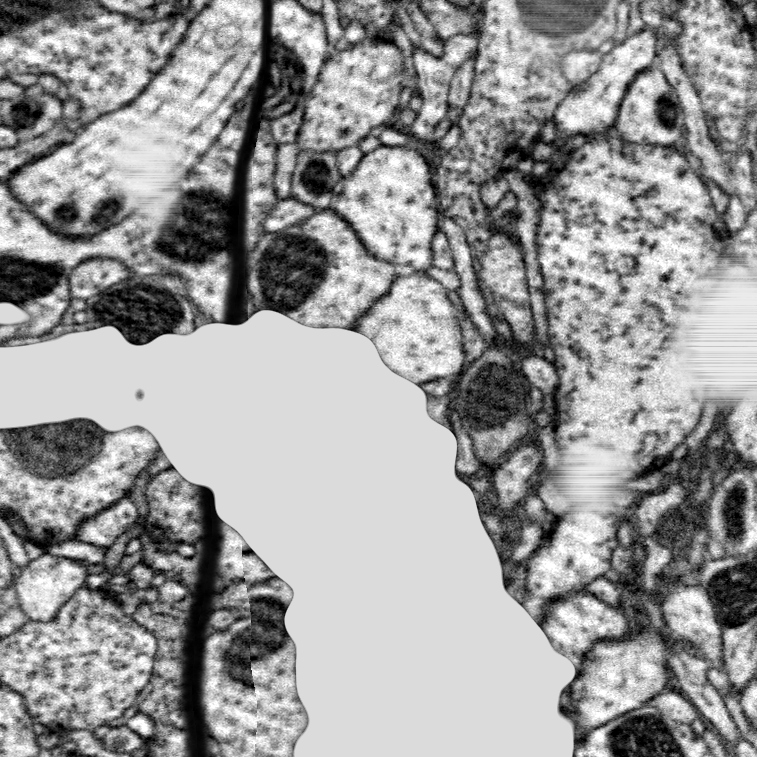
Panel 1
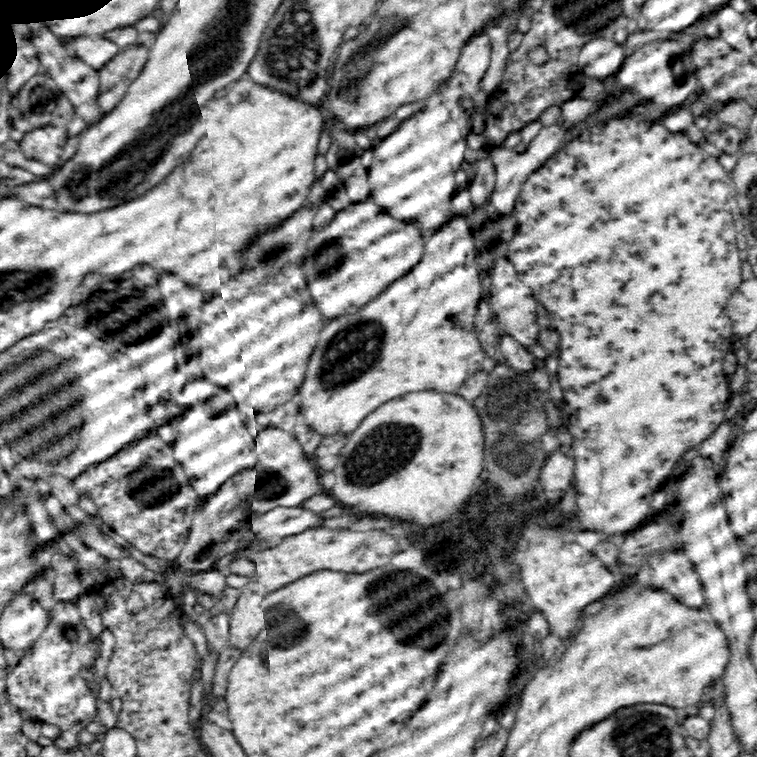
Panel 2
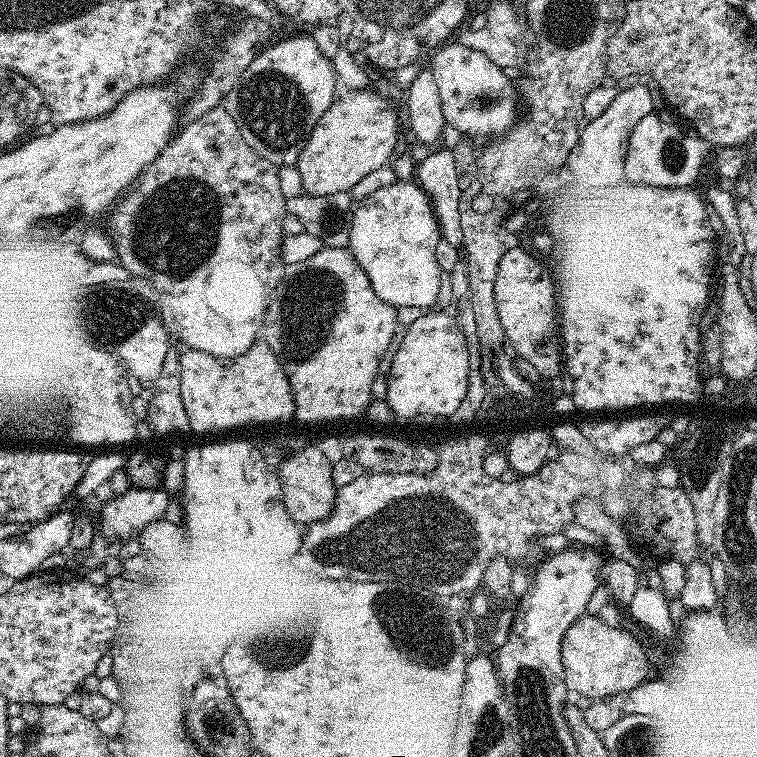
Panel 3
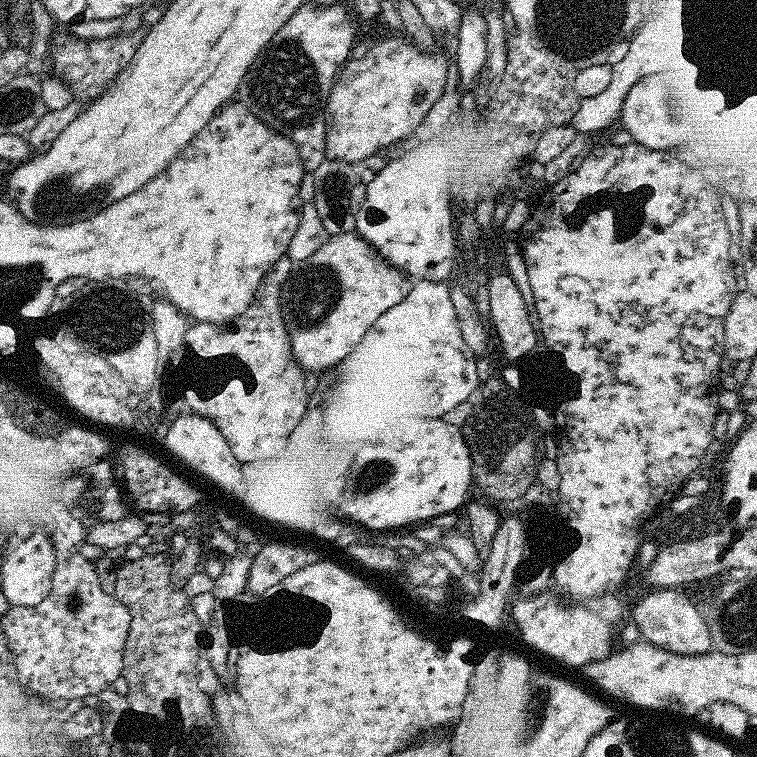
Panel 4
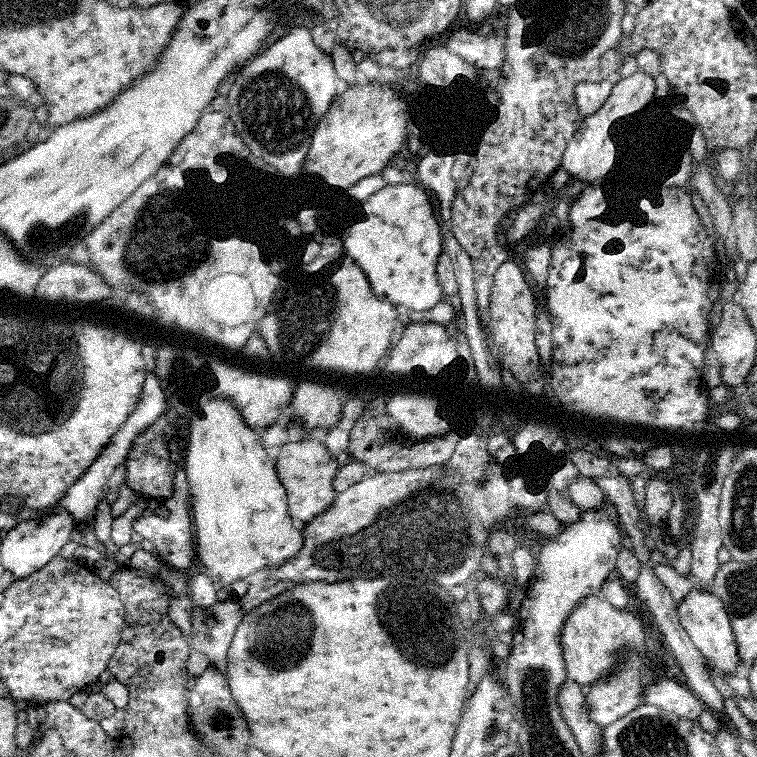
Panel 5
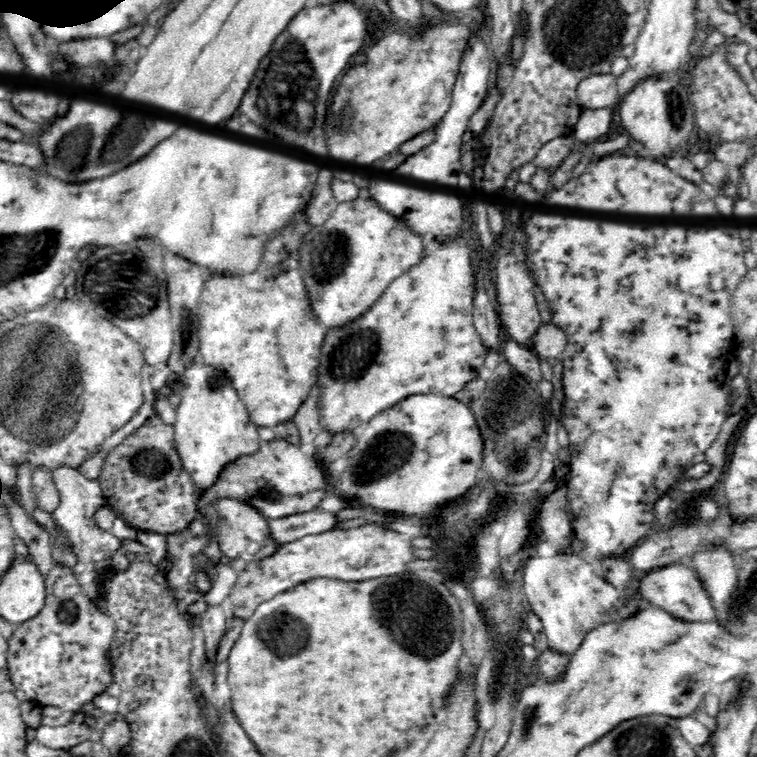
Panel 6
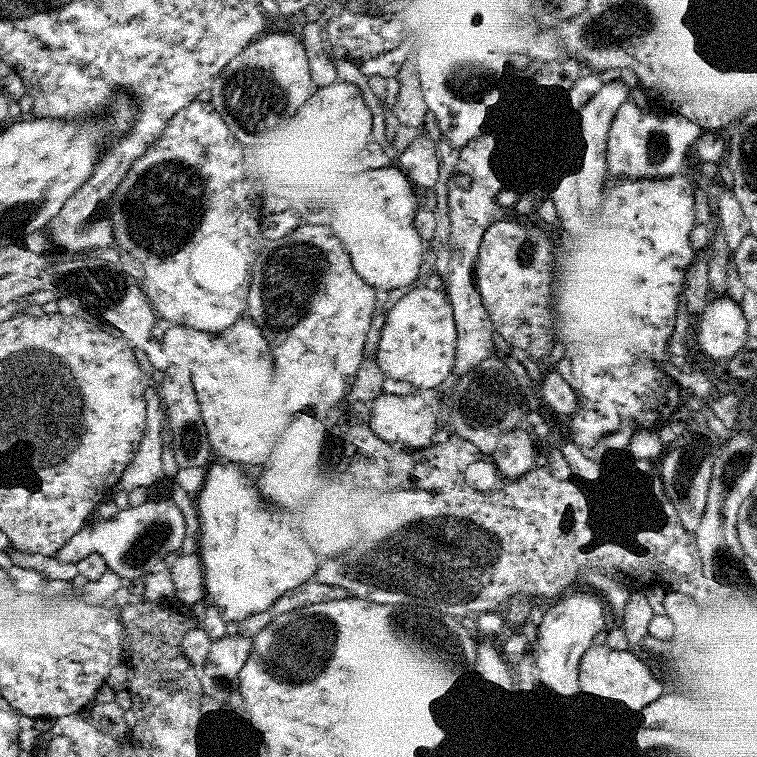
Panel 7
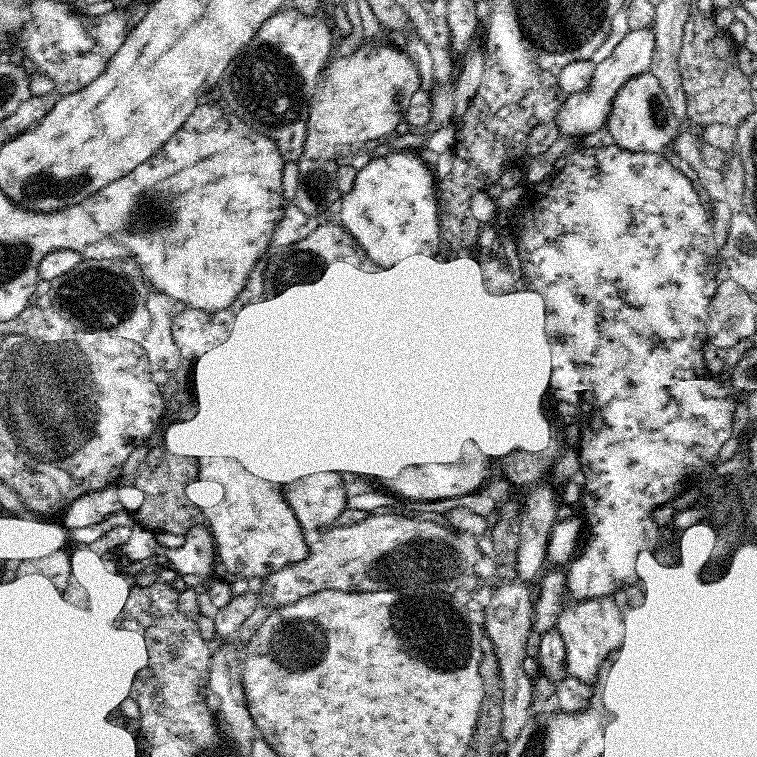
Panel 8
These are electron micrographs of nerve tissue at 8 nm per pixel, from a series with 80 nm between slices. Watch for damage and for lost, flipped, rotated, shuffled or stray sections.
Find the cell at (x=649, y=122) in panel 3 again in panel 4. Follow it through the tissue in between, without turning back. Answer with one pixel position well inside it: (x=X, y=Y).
(x=657, y=112)

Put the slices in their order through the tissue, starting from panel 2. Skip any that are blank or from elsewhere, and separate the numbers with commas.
2, 6, 4, 8, 1, 5, 3, 7

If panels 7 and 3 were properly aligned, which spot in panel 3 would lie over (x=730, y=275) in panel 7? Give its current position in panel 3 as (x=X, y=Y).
(x=745, y=294)

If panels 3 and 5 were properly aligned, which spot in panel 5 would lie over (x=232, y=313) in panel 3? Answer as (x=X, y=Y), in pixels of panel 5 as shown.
(x=226, y=321)

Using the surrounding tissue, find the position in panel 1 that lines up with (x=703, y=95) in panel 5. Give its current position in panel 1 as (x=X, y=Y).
(x=698, y=71)

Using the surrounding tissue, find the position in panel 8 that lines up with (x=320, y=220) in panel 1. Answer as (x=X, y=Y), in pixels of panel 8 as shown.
(x=319, y=234)

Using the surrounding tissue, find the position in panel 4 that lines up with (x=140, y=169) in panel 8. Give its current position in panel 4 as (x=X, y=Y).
(x=151, y=184)

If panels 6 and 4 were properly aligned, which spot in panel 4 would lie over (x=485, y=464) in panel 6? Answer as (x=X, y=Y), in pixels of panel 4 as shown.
(x=478, y=485)

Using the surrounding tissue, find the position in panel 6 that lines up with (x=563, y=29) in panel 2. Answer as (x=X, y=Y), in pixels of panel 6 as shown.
(x=562, y=60)

